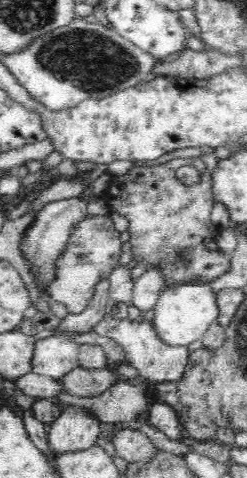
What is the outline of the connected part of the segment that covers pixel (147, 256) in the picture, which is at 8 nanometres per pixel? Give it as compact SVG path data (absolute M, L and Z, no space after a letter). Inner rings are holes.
M175 158L163 164L150 164L150 166L133 165L128 172L111 177L107 190L103 193L103 199L108 203L111 211L128 218L128 232L132 252L138 260L144 263L161 263L163 275L167 284L185 283L193 280L205 280L211 282L228 265L230 255L221 254L217 251L207 250L205 244L211 242L218 226L210 220L210 212L214 203L210 195L210 171L200 158ZM183 165L195 166L200 172L200 180L193 185L183 185L177 177L175 170Z

